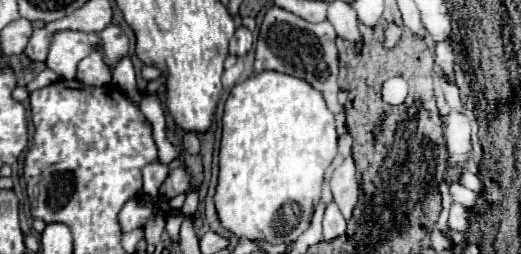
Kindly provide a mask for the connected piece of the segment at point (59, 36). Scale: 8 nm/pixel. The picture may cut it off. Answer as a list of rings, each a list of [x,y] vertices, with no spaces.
[[[56,33],[56,41],[52,43],[52,51],[46,57],[46,65],[62,79],[74,79],[78,63],[94,51],[102,51],[102,39],[98,33]]]

